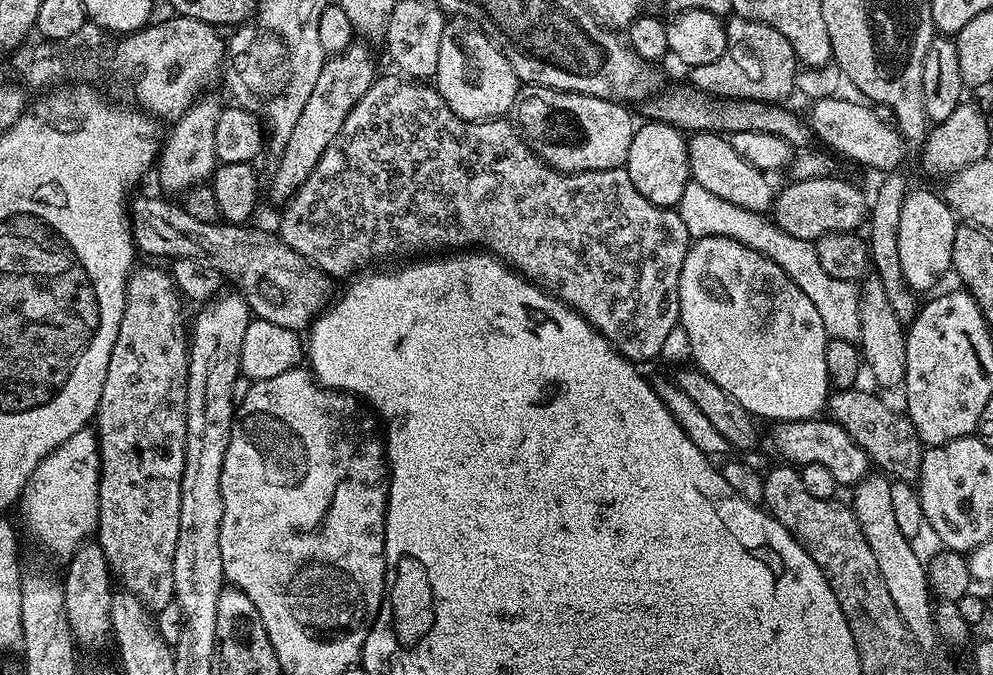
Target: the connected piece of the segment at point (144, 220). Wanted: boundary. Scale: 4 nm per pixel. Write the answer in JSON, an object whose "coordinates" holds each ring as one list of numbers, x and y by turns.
{"coordinates":[[138,196,130,204,132,239,137,249,152,256,191,258,218,270,225,281,232,283,233,280,240,287,237,288,239,295,243,296,253,317,274,322,274,326,304,330,329,303,333,281,323,270,302,258,302,254,286,246,279,235,259,232,253,226,191,216,179,203,171,204,156,196]]}

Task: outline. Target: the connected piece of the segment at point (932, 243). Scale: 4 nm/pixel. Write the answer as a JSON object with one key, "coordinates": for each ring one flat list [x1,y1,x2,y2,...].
{"coordinates":[[920,188,909,191,902,202,902,218,898,222,898,260,902,262,902,274,913,292,931,293,936,283,952,272,952,251,958,217,943,195]]}

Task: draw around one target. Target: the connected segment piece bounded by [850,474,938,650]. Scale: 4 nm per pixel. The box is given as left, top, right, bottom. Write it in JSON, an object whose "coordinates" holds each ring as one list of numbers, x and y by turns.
{"coordinates":[[869,474,851,489,850,507,856,515,858,526,870,546,874,550,874,562,878,562,878,574,882,582,886,582,886,590,894,606,898,606,898,614,902,614,902,622,906,622,908,632,916,639,921,649,928,650,938,637,933,620,934,596,930,591,930,572,920,561,918,553,912,549,913,541,902,530,898,530,898,522,894,518,894,509,890,502,890,486,892,480,884,474]]}

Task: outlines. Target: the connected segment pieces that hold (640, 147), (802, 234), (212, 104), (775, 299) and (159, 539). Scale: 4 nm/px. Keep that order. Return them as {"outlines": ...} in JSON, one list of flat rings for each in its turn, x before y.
{"outlines":[[[645,122,632,134,630,154,626,165,630,174,630,182,654,206,659,208,676,208,682,198,682,190,690,183,688,171,688,140,685,133,672,125]],[[839,175,810,178,809,181,792,180,774,196,774,219,776,225,794,238,822,239,831,232,856,232,867,221,870,200,860,188,855,188,848,180,840,180]],[[201,95,192,103,171,125,172,129,169,132,167,129,163,137,158,169,160,168,160,184,168,192,187,194,193,188,201,187,205,182,211,181,212,173,218,167,214,134,218,127,222,104,221,101,218,102,208,95]],[[717,236,702,238,689,247,686,262,682,262,682,274,678,278,678,298,680,299,678,324,679,327,686,330,686,335,690,340,691,359,694,361,695,367,699,368,701,372,705,372,718,386,722,386,722,390,726,390,726,394,730,394,730,398,734,398,734,402,738,402,738,406,742,406,754,418,759,418,761,421,763,421,762,419,772,420,771,422,814,420,825,411,830,395,828,371,826,370,826,346,830,337,826,326,822,326,822,318,818,315,814,302,810,302,810,298,806,298,806,294,802,294,802,290,798,290,798,286,794,286,794,282,788,277,786,270,782,270,782,266,778,266,778,262,766,258,758,250,750,250,750,246,742,246,742,242,734,242,730,238,718,238]],[[137,267,128,279,126,306,122,322,118,326,118,338,110,354,110,366,106,366,106,382,102,386,102,398,94,417,96,441,100,443,100,521,94,536,106,554,106,562,115,579,122,583,123,591,133,592,149,612,161,612,174,600,174,550,178,546,178,514,182,510,182,470,186,462,186,398,188,397,188,346,190,336,185,331,186,320,180,314,182,297,180,289,171,275,151,272,148,268]]]}

